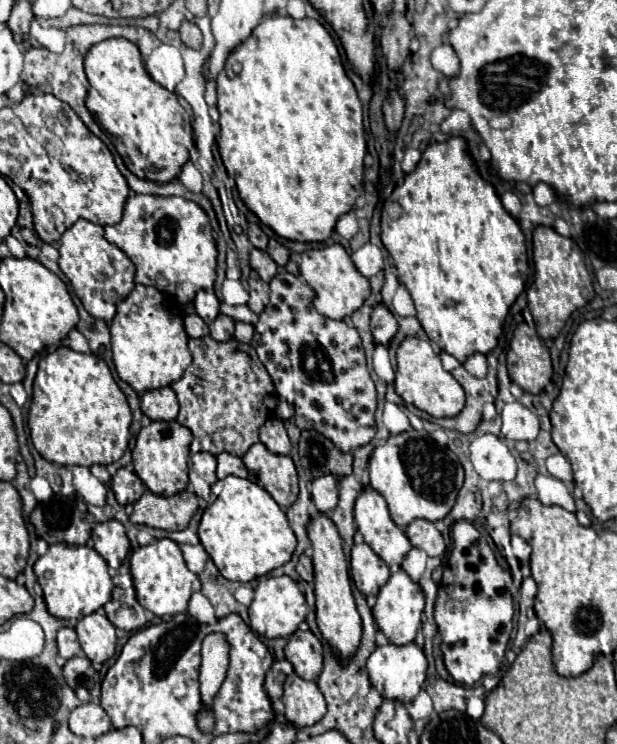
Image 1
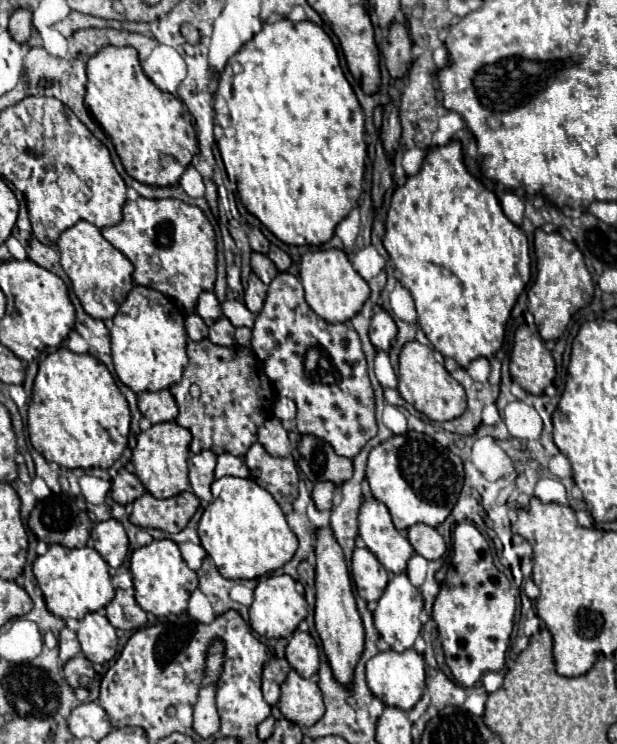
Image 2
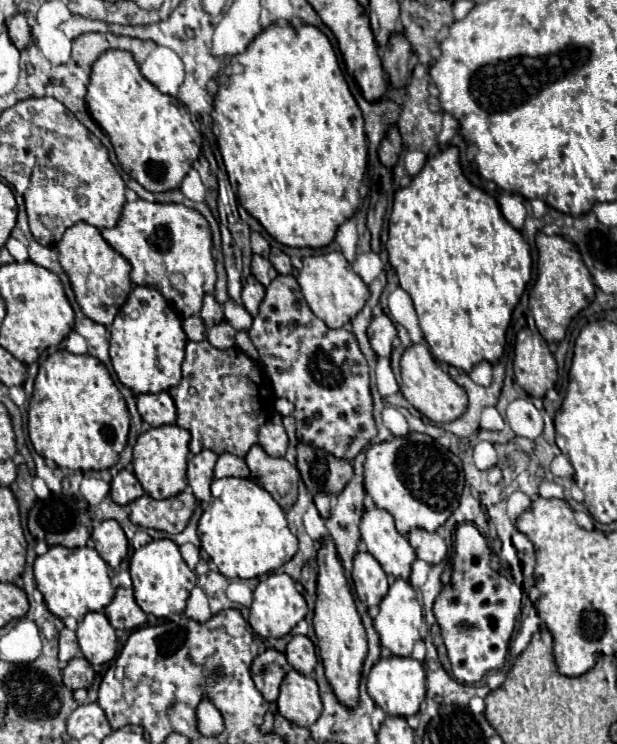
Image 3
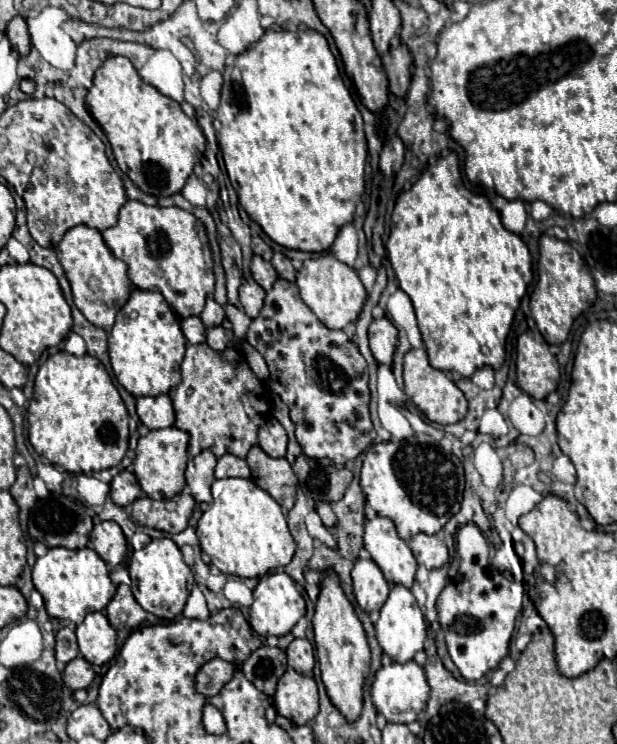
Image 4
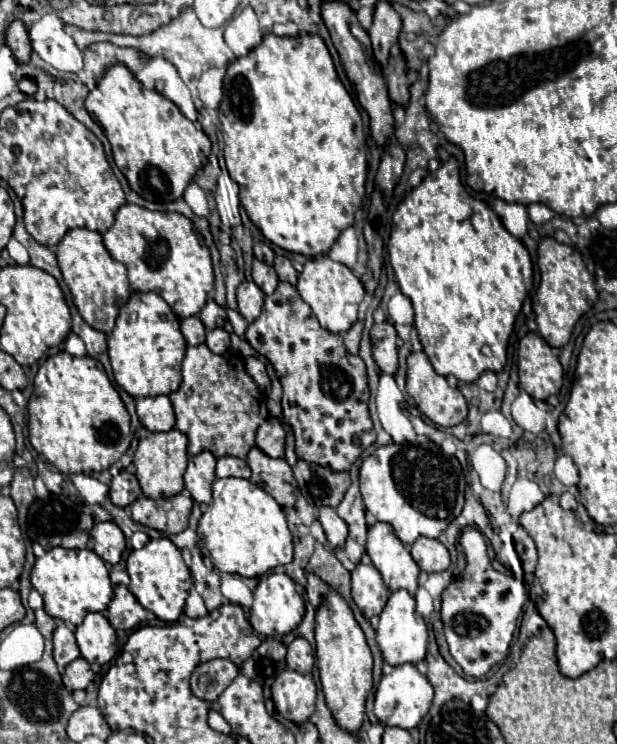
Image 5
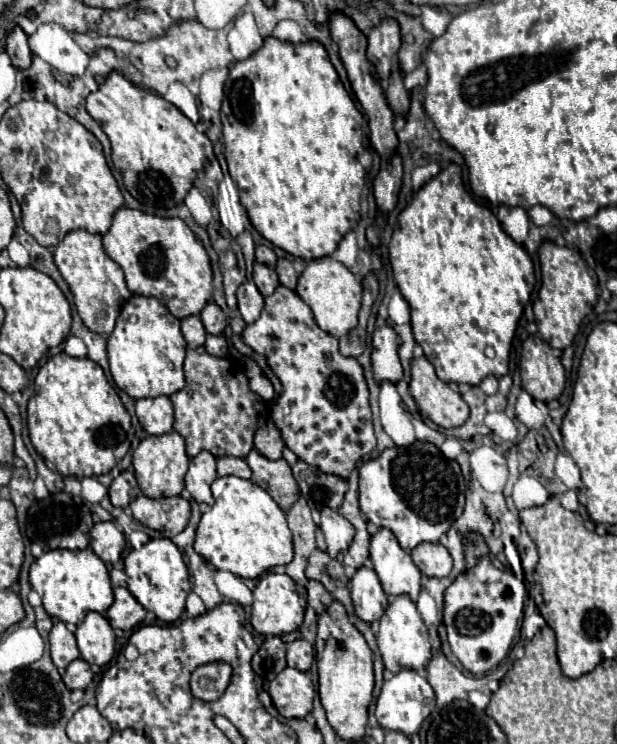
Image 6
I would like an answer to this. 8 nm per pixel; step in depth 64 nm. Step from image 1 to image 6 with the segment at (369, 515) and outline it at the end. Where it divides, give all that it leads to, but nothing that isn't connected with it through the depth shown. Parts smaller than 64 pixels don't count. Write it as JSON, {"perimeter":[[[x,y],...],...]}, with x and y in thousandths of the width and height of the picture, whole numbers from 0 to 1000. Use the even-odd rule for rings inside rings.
{"perimeter":[[[616,710],[600,726],[600,753],[629,801],[661,798],[668,809],[677,806],[684,772],[668,755],[665,745],[648,737],[642,720],[629,710]]]}

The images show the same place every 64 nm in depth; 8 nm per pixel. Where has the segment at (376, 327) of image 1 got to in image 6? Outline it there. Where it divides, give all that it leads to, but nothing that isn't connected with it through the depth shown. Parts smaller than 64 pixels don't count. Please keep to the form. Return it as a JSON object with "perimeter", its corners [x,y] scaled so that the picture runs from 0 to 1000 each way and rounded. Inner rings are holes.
{"perimeter":[[[616,438],[606,444],[603,449],[603,503],[606,503],[606,511],[613,516],[619,513],[635,513],[635,516],[645,516],[655,505],[652,500],[652,489],[645,484],[645,454],[642,454],[642,446],[632,441],[632,438]]]}

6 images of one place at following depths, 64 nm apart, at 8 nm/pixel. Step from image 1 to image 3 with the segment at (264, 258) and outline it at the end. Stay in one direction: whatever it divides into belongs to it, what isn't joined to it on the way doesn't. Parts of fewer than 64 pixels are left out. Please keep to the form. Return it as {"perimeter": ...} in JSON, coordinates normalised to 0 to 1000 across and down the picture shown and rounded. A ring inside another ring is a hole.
{"perimeter":[[[412,341],[412,347],[408,347],[408,368],[425,384],[438,384],[438,379],[451,371],[447,360],[431,347],[425,347],[418,341]]]}

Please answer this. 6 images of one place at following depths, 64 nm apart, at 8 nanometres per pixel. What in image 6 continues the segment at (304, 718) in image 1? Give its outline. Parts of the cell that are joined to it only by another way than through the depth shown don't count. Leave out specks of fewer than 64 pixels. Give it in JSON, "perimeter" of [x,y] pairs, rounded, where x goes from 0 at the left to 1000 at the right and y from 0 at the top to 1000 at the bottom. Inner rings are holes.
{"perimeter":[[[460,898],[434,919],[434,933],[460,965],[493,965],[506,954],[509,922],[496,903]]]}

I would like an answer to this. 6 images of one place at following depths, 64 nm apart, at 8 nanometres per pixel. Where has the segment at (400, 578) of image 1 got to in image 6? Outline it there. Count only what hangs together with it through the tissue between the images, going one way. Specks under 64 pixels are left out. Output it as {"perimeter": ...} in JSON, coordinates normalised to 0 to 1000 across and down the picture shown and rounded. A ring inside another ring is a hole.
{"perimeter":[[[642,801],[635,804],[632,815],[626,817],[622,828],[616,831],[616,852],[613,858],[613,874],[619,882],[619,890],[626,895],[626,901],[632,901],[635,906],[648,903],[648,901],[687,901],[700,884],[697,876],[697,860],[694,860],[694,844],[687,841],[674,812],[668,812],[668,806],[661,806],[661,801]]]}

